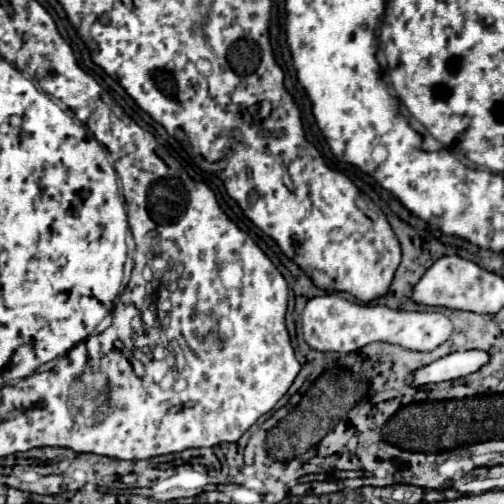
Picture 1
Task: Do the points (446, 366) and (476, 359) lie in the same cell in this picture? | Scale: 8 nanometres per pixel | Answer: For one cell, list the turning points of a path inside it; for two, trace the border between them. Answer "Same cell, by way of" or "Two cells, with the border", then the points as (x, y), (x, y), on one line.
Same cell, by way of (461, 362)

